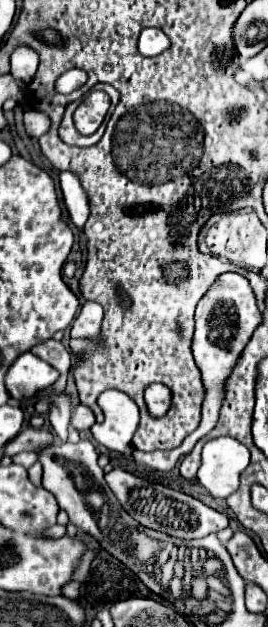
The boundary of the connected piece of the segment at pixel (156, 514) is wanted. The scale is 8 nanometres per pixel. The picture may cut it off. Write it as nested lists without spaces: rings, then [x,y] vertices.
[[[108,472],[106,474],[106,482],[110,486],[110,490],[116,494],[118,502],[122,502],[122,508],[142,526],[164,532],[168,536],[174,538],[184,538],[184,540],[192,540],[192,538],[204,538],[208,534],[214,534],[218,530],[224,530],[228,526],[228,518],[212,508],[208,508],[206,504],[202,504],[200,500],[172,490],[164,484],[158,482],[148,482],[140,476],[134,476],[130,472]]]

